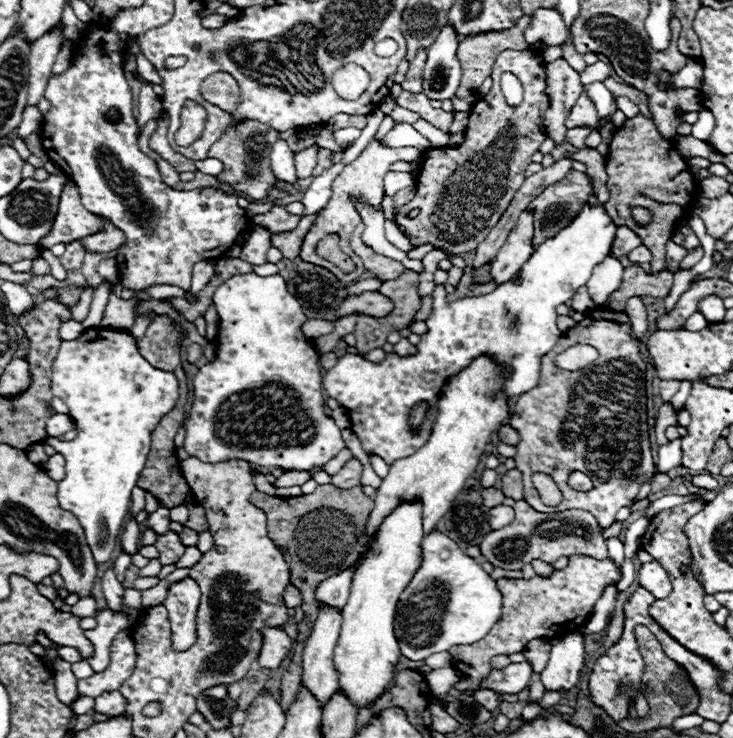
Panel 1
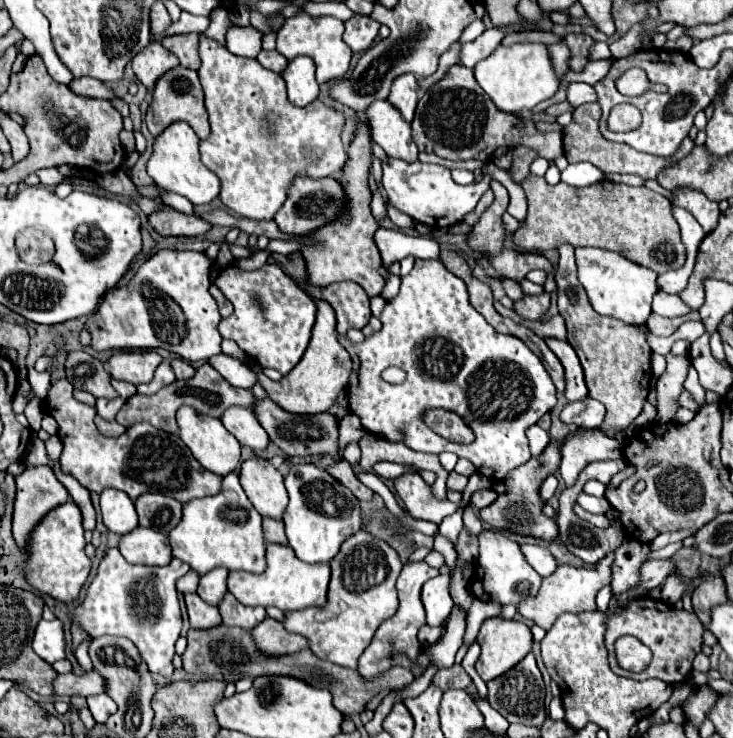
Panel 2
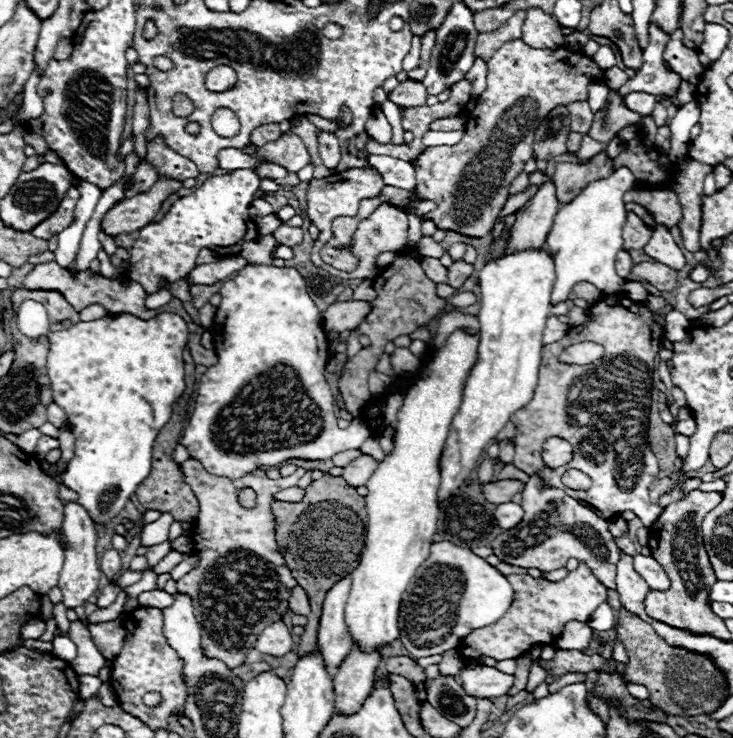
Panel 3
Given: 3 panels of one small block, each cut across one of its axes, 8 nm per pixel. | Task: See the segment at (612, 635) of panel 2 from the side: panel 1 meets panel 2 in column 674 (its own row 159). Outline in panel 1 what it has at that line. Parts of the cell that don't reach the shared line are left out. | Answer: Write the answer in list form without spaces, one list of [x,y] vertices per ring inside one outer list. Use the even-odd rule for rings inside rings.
[[[642,114],[636,118],[628,118],[622,128],[614,134],[610,144],[610,156],[606,160],[606,174],[608,174],[608,190],[610,200],[604,204],[606,212],[618,226],[630,226],[640,238],[642,244],[652,252],[652,272],[666,268],[666,242],[672,236],[676,220],[686,216],[696,190],[686,172],[686,160],[678,154],[672,142],[666,142],[652,120],[644,118]],[[642,206],[650,210],[652,222],[642,228],[632,220],[632,208]]]

